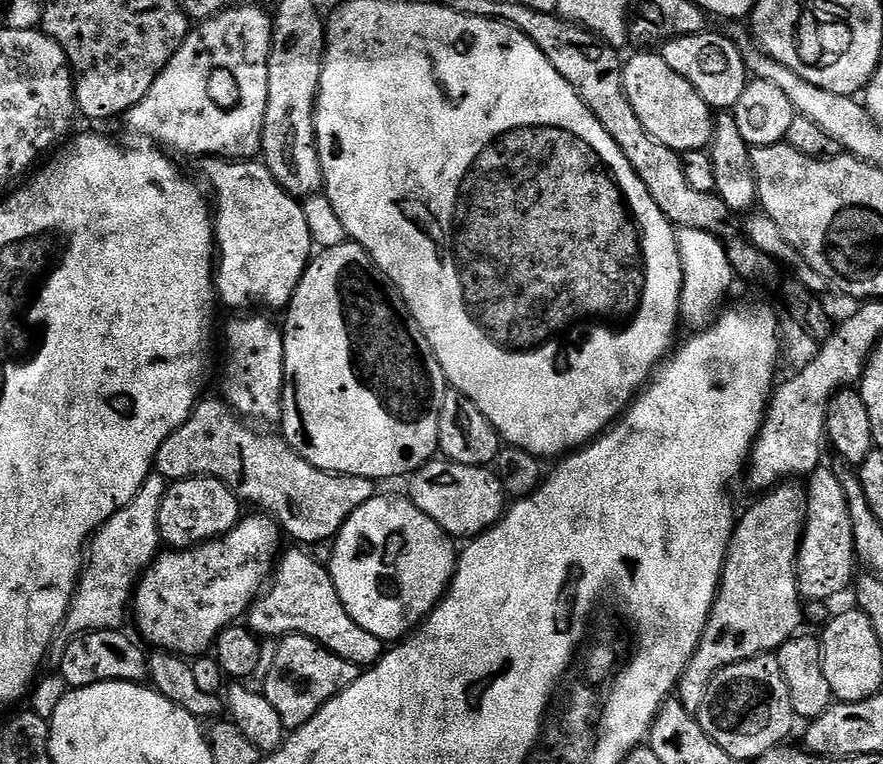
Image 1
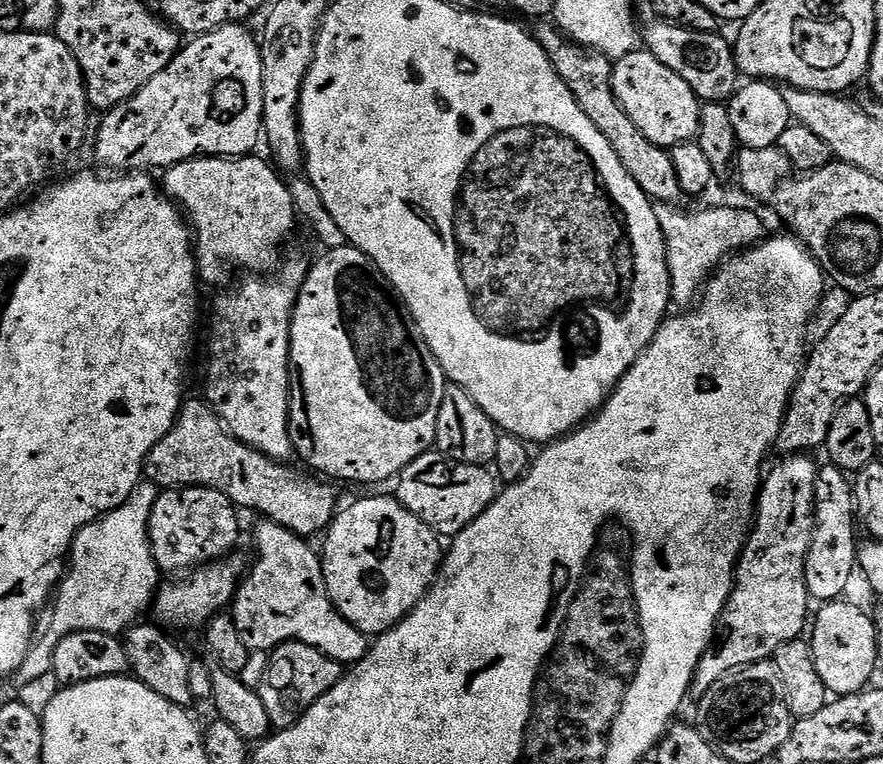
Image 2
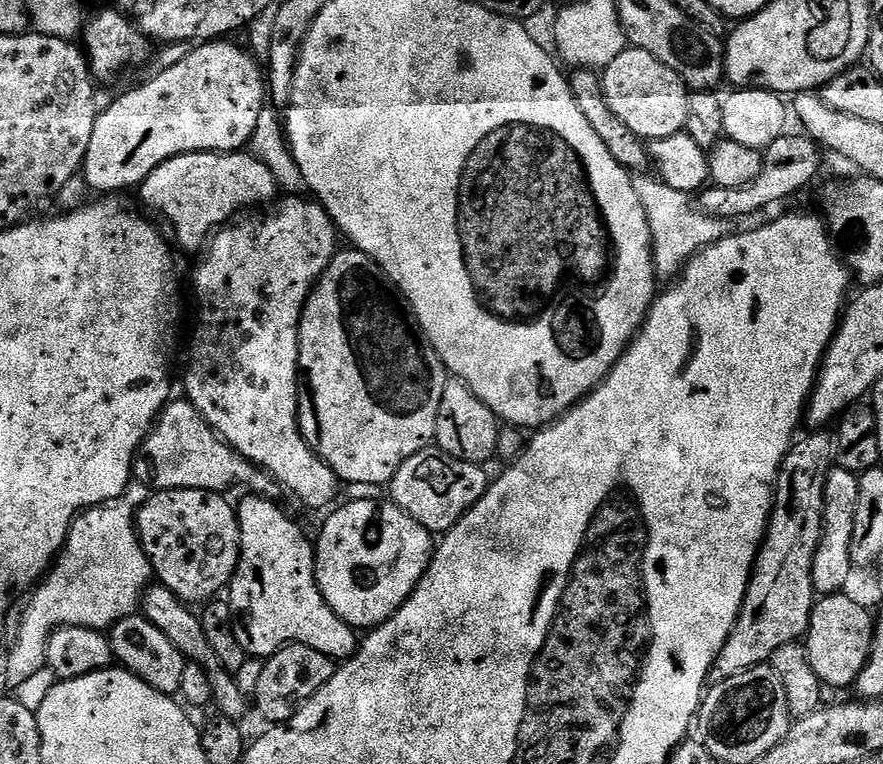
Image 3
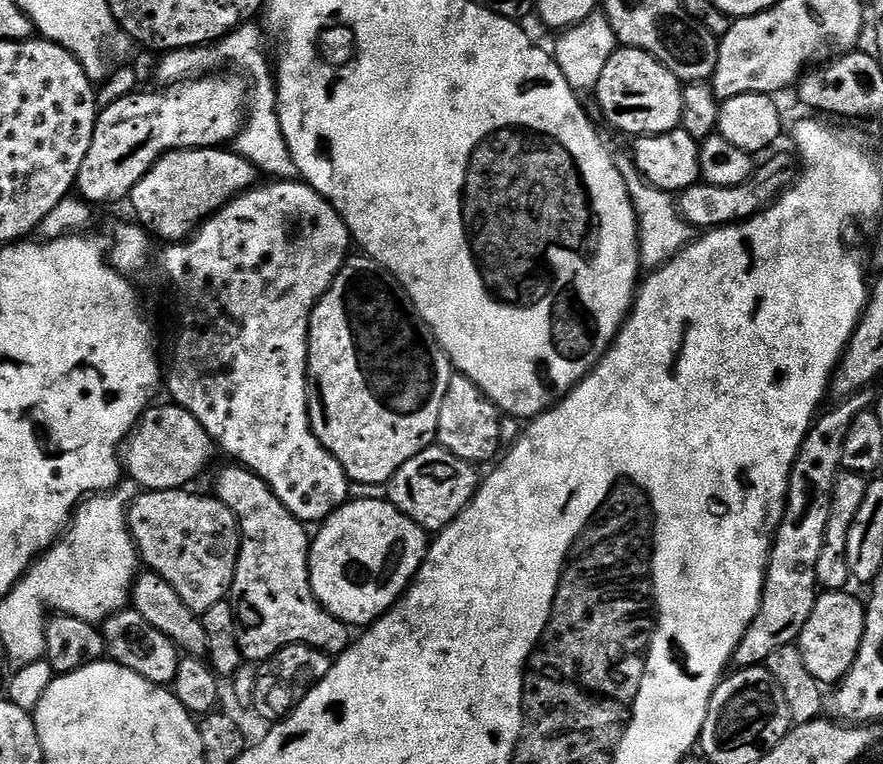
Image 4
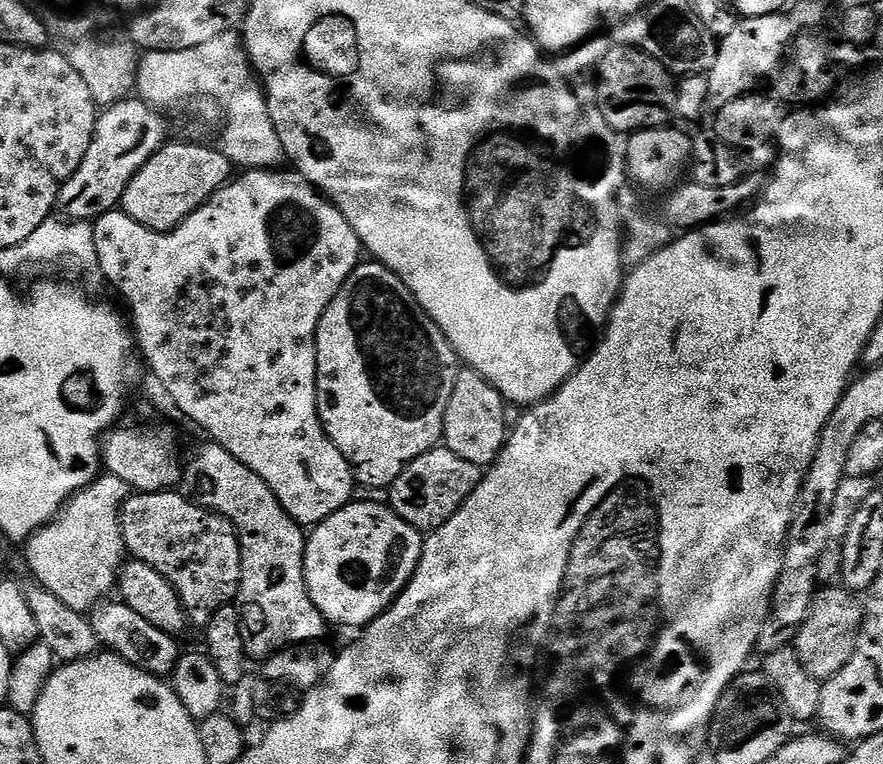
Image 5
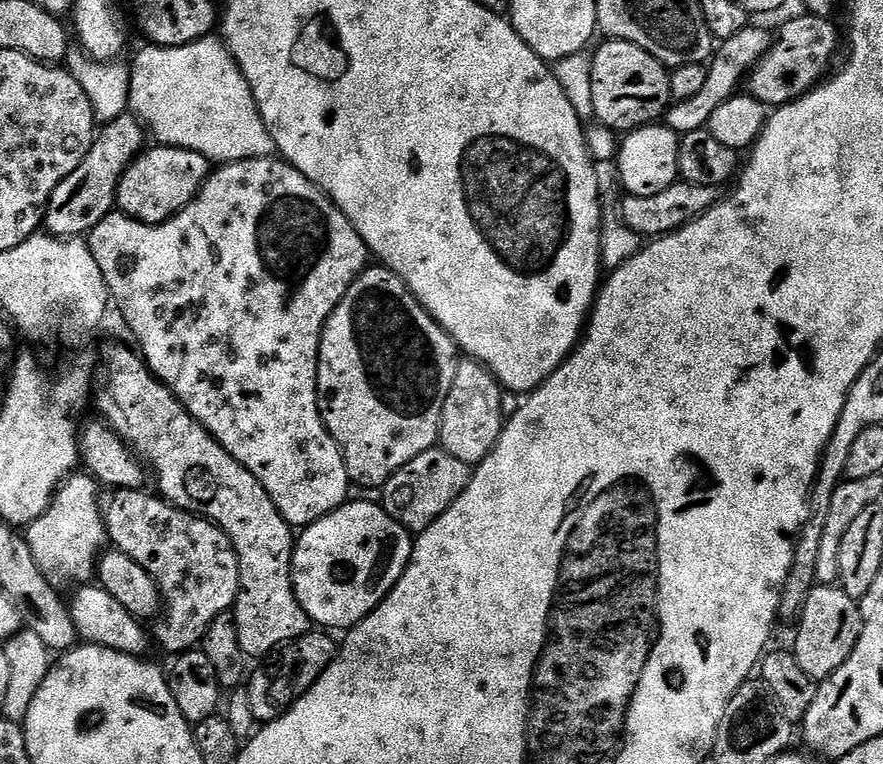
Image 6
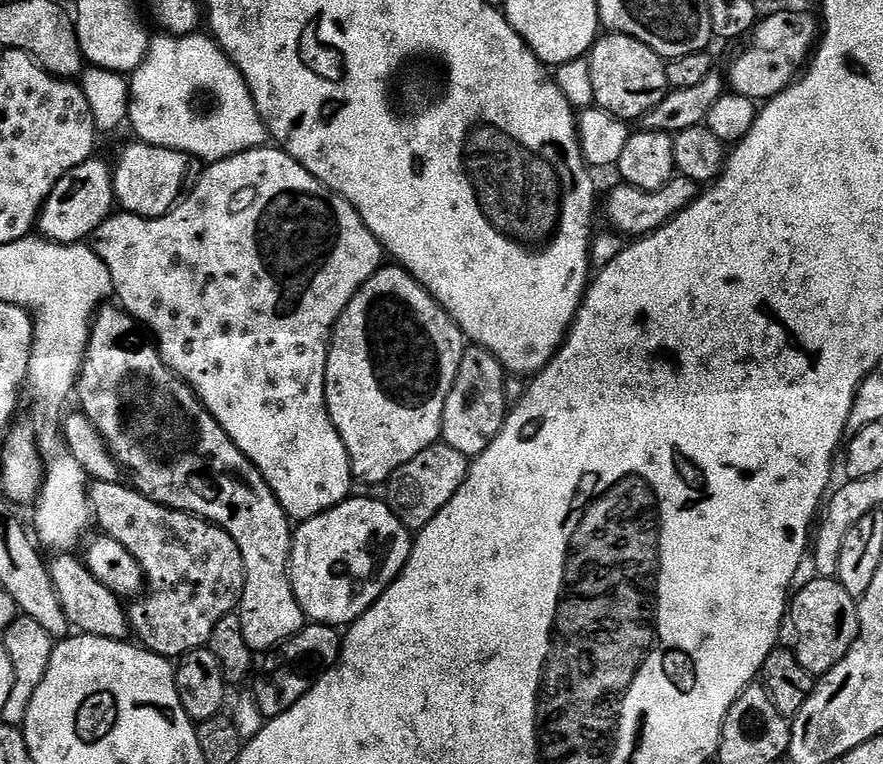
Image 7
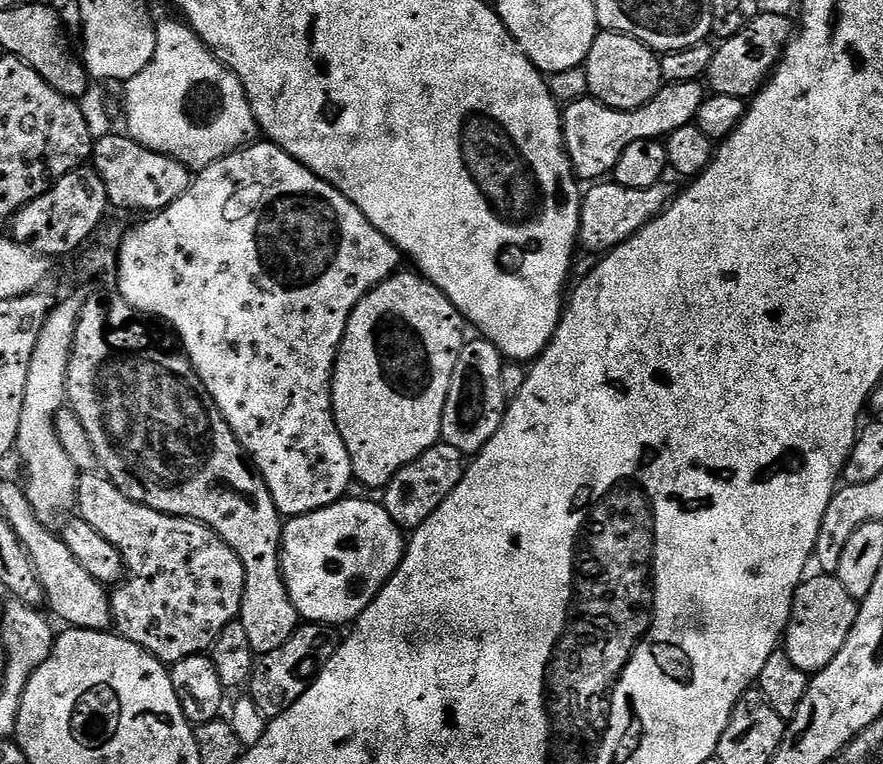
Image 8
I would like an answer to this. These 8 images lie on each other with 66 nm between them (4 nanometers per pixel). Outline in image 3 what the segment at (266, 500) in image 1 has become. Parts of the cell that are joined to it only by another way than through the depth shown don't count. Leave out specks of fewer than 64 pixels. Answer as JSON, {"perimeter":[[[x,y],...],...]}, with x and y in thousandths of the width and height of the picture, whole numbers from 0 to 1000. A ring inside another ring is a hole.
{"perimeter":[[[212,521],[203,522],[186,530],[163,579],[161,592],[168,596],[168,607],[172,611],[171,632],[177,632],[180,641],[205,639],[254,647],[259,643],[257,639],[277,639],[275,643],[281,647],[311,651],[315,644],[313,630],[299,614],[265,590]]]}

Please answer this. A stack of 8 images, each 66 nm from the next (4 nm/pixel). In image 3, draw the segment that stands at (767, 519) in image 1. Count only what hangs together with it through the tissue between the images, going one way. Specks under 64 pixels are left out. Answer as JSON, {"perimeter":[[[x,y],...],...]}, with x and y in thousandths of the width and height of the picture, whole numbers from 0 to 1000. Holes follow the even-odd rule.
{"perimeter":[[[920,563],[914,567],[916,571],[907,569],[886,605],[874,652],[874,677],[870,679],[865,709],[861,713],[861,724],[856,726],[852,762],[847,767],[847,780],[843,784],[843,797],[838,800],[838,808],[829,821],[824,839],[818,846],[815,860],[804,877],[802,887],[806,895],[822,893],[822,887],[831,887],[831,882],[840,882],[851,874],[869,870],[877,851],[903,842],[914,829],[920,808],[920,792],[926,780],[924,770],[920,766],[920,742],[922,725],[933,698],[935,626],[945,611],[945,576],[935,567],[933,563]]]}

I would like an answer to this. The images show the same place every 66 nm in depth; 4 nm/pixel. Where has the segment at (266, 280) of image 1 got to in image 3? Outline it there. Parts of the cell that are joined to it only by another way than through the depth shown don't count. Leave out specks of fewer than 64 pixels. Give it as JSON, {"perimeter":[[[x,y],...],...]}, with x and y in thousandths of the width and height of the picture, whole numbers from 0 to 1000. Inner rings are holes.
{"perimeter":[[[284,198],[212,199],[179,216],[165,232],[162,241],[157,242],[157,251],[160,264],[169,272],[166,276],[169,279],[182,277],[187,291],[195,297],[195,304],[199,308],[198,323],[203,329],[205,325],[208,330],[224,329],[223,331],[225,331],[237,318],[241,305],[255,297],[266,284],[263,283],[266,277],[276,277],[280,272],[292,271],[293,267],[305,266],[304,268],[307,268],[314,260],[315,242],[310,228],[304,221],[304,216],[298,215],[293,207],[285,203]]]}

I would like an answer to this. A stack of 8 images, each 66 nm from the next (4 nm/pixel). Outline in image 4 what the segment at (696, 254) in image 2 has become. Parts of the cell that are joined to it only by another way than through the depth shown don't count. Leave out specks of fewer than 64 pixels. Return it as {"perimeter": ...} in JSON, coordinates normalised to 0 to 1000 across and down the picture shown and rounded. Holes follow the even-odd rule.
{"perimeter":[[[715,203],[700,204],[696,211],[698,221],[704,228],[706,237],[709,238],[710,251],[715,257],[716,268],[719,270],[725,301],[726,347],[733,352],[742,353],[760,342],[767,331],[773,329],[775,323],[784,317],[786,300],[770,281],[769,268],[764,258],[760,253],[747,250],[734,240],[721,223]]]}

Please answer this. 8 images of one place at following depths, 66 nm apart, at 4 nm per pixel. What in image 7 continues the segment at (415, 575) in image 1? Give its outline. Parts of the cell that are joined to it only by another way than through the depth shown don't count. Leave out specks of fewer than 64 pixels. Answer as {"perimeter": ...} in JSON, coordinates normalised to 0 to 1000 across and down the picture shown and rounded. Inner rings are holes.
{"perimeter":[[[411,647],[343,682],[331,698],[326,751],[345,808],[377,819],[404,812],[448,758],[464,730],[468,705],[434,653],[420,654]]]}

